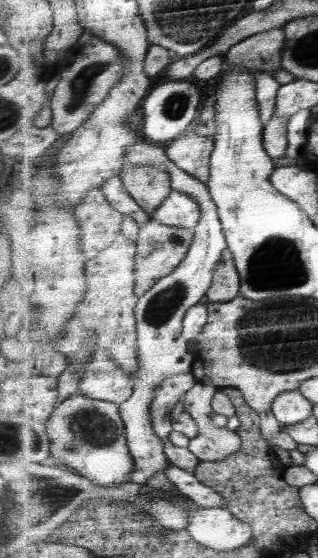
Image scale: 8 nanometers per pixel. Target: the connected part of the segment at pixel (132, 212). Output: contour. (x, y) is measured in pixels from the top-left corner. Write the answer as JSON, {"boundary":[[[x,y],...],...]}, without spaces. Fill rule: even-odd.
{"boundary":[[[121,175],[107,181],[102,187],[109,201],[125,216],[136,220],[141,228],[154,220],[154,215],[150,215],[129,193]]]}

